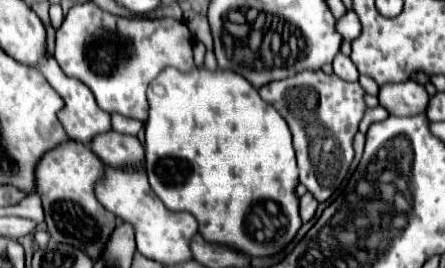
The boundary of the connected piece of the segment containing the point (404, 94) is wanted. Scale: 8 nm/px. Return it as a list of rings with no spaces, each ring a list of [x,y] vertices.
[[[413,79],[395,85],[383,85],[379,91],[379,103],[389,115],[421,115],[429,105],[429,95],[423,85]]]

